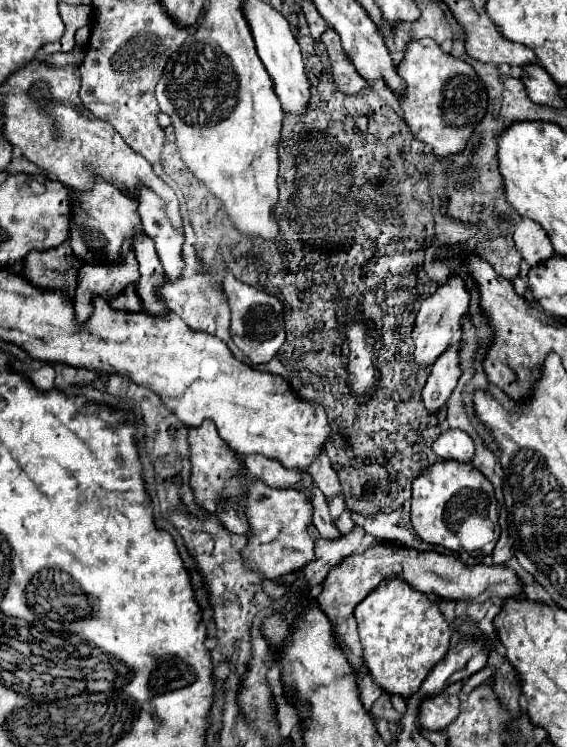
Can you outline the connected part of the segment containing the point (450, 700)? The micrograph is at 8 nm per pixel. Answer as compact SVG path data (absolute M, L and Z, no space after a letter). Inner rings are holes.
M453 683L443 693L427 697L421 705L419 725L431 731L445 729L459 715L459 691L461 683Z

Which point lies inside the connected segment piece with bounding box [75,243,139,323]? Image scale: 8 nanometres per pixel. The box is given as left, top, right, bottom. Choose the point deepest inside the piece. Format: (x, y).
(108, 281)

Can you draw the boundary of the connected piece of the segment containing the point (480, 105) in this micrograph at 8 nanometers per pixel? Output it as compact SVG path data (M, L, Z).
M419 39L407 43L405 57L397 65L397 75L405 81L399 105L409 131L425 145L431 145L437 157L461 153L473 127L483 119L487 109L487 93L475 69L443 53L433 39Z

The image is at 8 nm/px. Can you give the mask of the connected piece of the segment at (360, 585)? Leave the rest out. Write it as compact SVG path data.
M379 545L371 547L361 555L349 555L345 557L335 569L329 571L327 579L323 581L323 593L317 597L319 607L327 617L331 617L335 625L335 635L339 645L345 651L345 657L349 659L351 667L357 667L363 663L361 657L361 645L359 645L359 635L357 635L357 621L353 615L353 609L359 605L365 595L369 595L381 579L389 579L403 573L403 579L411 583L415 589L423 593L431 593L443 599L465 599L465 601L475 601L475 603L485 603L489 597L515 597L521 587L519 579L513 569L503 567L503 565L463 565L459 559L451 555L441 555L435 551L415 551L409 547L391 547L391 545Z

